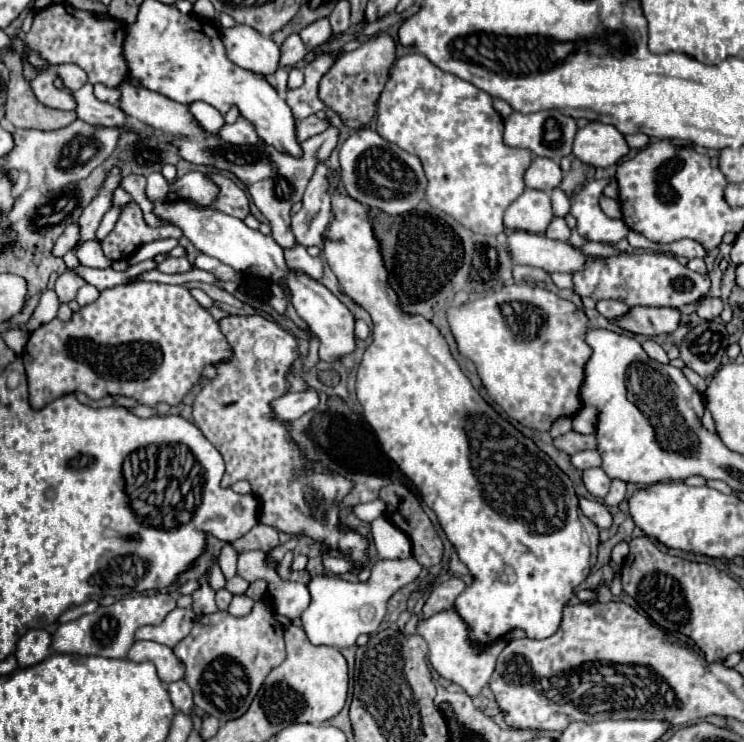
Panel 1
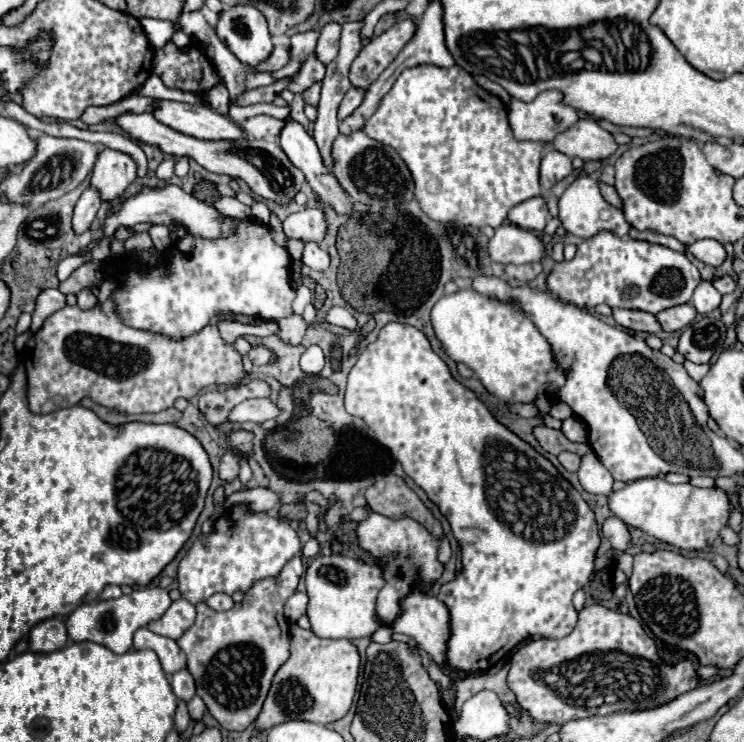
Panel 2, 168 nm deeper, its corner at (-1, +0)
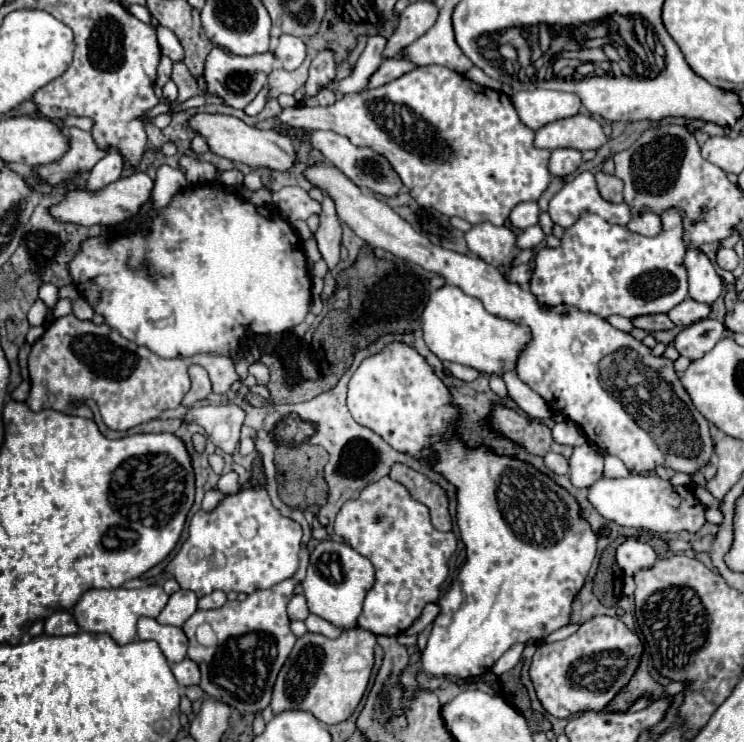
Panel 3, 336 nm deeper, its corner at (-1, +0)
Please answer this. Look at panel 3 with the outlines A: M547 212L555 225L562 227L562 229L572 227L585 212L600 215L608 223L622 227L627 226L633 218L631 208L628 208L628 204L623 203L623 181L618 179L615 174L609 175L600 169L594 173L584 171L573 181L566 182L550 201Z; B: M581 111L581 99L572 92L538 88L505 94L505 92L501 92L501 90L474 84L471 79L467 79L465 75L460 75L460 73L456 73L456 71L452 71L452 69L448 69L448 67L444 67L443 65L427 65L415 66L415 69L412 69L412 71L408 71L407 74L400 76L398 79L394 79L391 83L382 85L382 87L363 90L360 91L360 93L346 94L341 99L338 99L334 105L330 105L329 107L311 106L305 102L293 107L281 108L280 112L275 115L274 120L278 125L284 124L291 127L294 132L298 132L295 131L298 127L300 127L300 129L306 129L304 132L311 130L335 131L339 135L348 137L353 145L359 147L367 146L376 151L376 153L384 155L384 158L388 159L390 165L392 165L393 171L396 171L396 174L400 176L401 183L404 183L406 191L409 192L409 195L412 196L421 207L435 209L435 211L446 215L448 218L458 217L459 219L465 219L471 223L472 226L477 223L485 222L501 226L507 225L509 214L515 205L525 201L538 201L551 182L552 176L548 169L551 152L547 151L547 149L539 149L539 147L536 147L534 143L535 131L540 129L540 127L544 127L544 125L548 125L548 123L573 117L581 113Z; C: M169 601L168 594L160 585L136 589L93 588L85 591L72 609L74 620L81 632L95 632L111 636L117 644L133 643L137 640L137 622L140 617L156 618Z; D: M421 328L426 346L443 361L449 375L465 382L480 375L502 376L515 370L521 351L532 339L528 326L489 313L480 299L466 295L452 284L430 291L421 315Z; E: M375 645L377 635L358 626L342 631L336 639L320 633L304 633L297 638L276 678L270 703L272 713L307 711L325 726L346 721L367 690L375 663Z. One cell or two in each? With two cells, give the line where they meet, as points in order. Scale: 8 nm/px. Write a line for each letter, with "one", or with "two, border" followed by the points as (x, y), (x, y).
A: two, border (594, 173), (599, 193), (610, 202), (622, 202)
B: two, border (509, 94), (508, 98), (518, 118), (534, 132)
C: one
D: two, border (443, 362), (451, 361), (470, 366), (482, 374)
E: one

